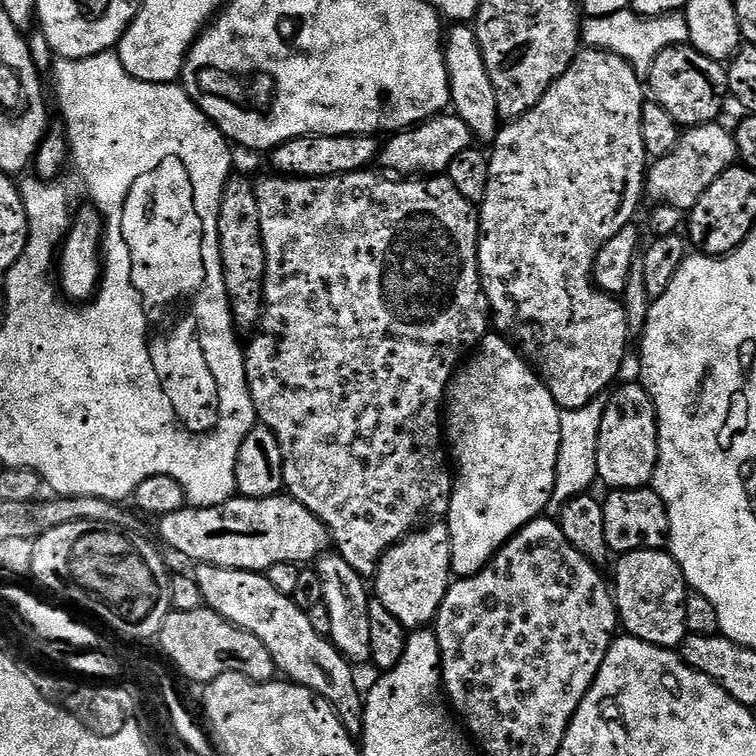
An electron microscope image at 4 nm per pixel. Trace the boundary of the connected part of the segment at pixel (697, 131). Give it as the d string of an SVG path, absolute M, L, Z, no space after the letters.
M713 122L689 127L670 154L655 161L647 169L646 192L649 197L653 196L653 201L673 204L678 210L687 213L696 205L698 198L710 190L714 180L737 163L736 137L722 125Z

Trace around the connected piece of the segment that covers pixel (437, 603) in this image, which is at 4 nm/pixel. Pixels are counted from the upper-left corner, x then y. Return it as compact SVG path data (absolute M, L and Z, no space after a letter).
M433 522L408 533L380 559L374 577L374 596L404 628L424 630L435 621L453 580L450 530L447 523Z

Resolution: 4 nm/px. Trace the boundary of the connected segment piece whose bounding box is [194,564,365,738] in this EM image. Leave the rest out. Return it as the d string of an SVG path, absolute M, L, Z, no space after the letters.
M202 564L195 569L194 575L207 607L222 614L222 618L226 618L231 624L237 624L242 630L254 634L254 638L262 638L277 669L283 675L285 672L288 675L285 677L291 683L300 684L328 701L353 738L363 733L365 697L362 695L362 688L360 692L356 685L353 665L332 645L329 637L318 634L318 630L310 626L307 611L300 609L293 597L274 590L267 575L259 572L243 572Z

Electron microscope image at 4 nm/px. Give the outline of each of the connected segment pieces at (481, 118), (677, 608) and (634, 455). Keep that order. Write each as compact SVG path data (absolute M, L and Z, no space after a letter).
M464 22L449 27L446 32L444 57L448 67L448 81L452 95L451 111L458 118L462 118L466 126L470 126L473 141L481 145L485 144L484 146L495 144L502 121L498 114L498 98L494 94L494 82L490 82L490 74L486 68L482 50L478 46L475 27Z
M638 550L637 552L626 552L619 557L620 560L616 564L616 584L614 580L614 595L616 597L616 614L619 623L622 625L623 631L630 636L637 636L642 642L650 642L659 648L679 649L683 645L685 636L689 635L686 626L686 598L690 591L688 581L685 580L682 570L678 566L678 562L674 559L671 551L668 550Z
M622 384L607 397L608 405L602 414L602 430L598 430L596 475L601 485L609 484L607 487L612 490L647 488L653 483L660 453L656 407L643 384Z

